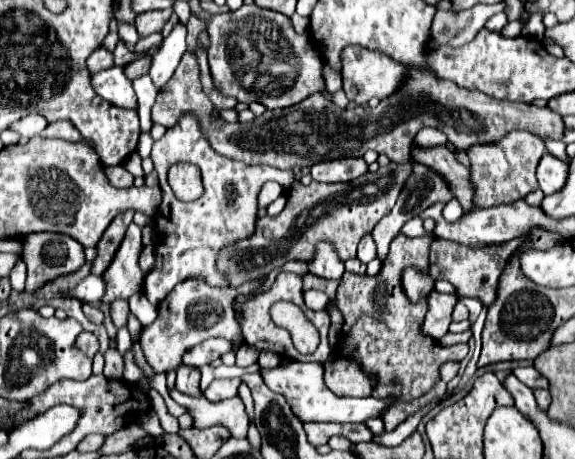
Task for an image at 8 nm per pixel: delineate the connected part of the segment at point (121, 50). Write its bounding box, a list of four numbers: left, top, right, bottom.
[114,39,150,65]

